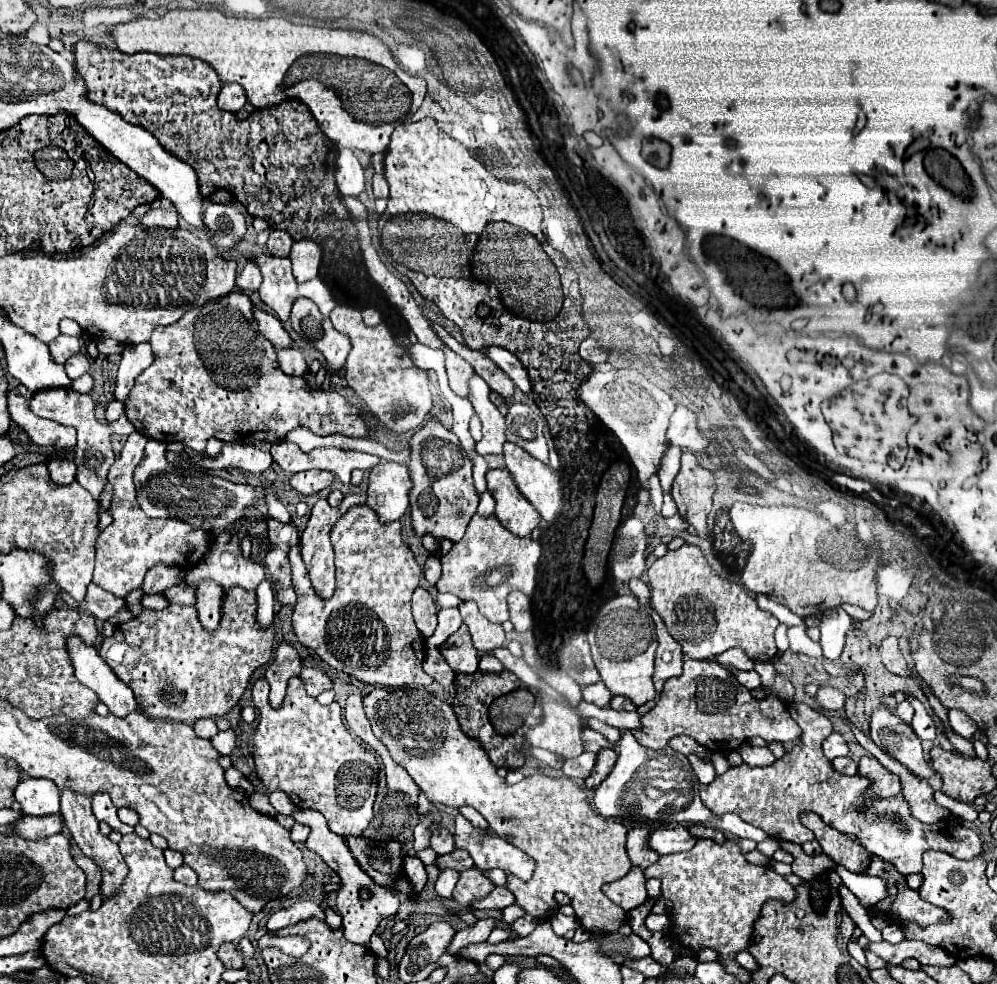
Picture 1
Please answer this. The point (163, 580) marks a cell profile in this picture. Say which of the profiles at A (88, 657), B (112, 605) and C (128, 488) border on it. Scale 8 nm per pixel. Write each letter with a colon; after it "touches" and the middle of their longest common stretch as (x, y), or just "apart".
A: apart
B: apart
C: touches (157, 565)

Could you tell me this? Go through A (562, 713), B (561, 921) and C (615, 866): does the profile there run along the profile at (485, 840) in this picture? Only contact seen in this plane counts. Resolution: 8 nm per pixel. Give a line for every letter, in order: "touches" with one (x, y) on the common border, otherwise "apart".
A: apart
B: apart
C: touches (521, 850)

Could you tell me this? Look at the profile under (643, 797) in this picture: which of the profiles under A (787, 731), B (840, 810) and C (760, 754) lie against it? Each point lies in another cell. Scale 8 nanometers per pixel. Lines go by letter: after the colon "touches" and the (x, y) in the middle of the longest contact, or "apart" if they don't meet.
A: touches (645, 746)
B: touches (730, 812)
C: apart

